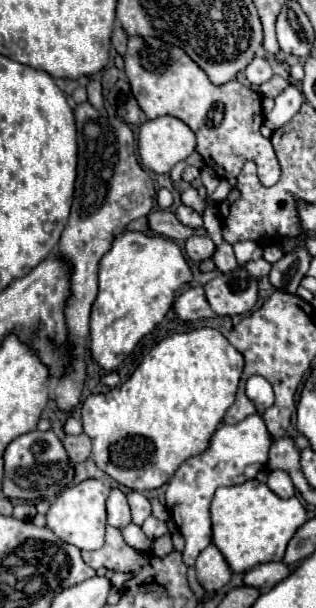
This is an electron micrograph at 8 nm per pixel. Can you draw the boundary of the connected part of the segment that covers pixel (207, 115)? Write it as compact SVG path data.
M129 36L125 74L145 116L153 120L169 114L183 120L197 136L195 150L203 156L205 164L217 172L219 178L235 178L243 164L253 160L263 186L273 186L279 180L281 168L271 140L263 138L259 132L263 124L259 92L253 92L239 80L229 80L221 86L215 86L183 48L167 44L161 38Z

